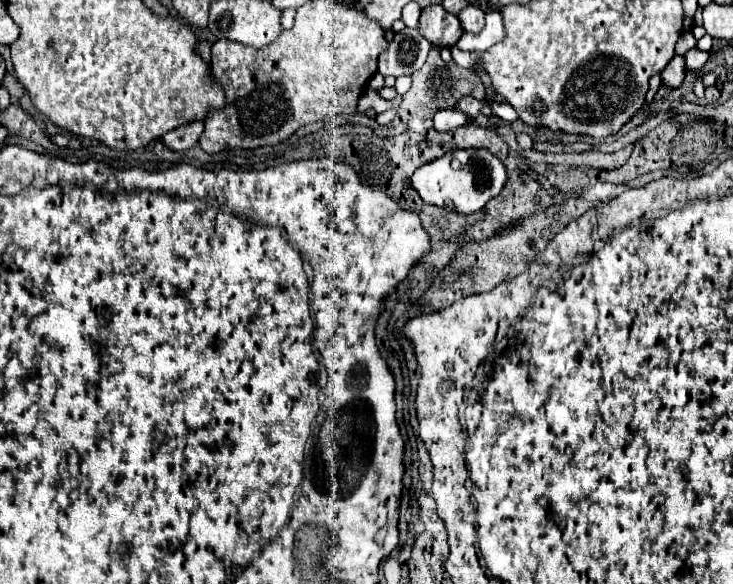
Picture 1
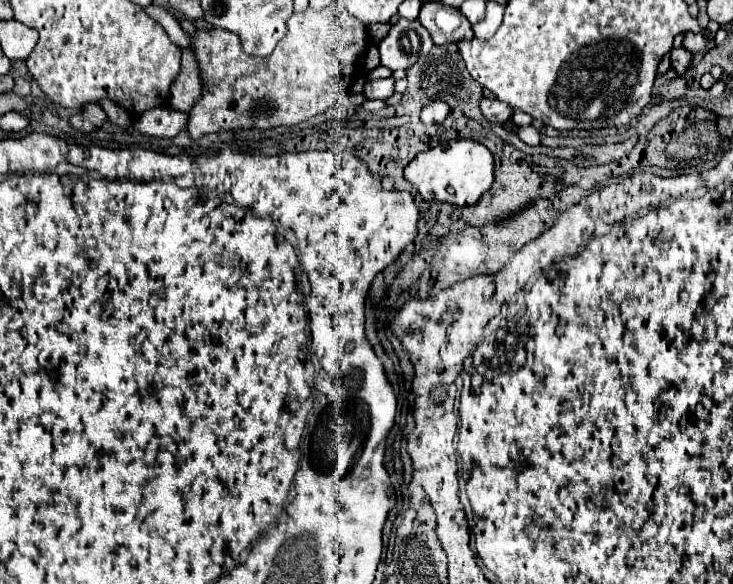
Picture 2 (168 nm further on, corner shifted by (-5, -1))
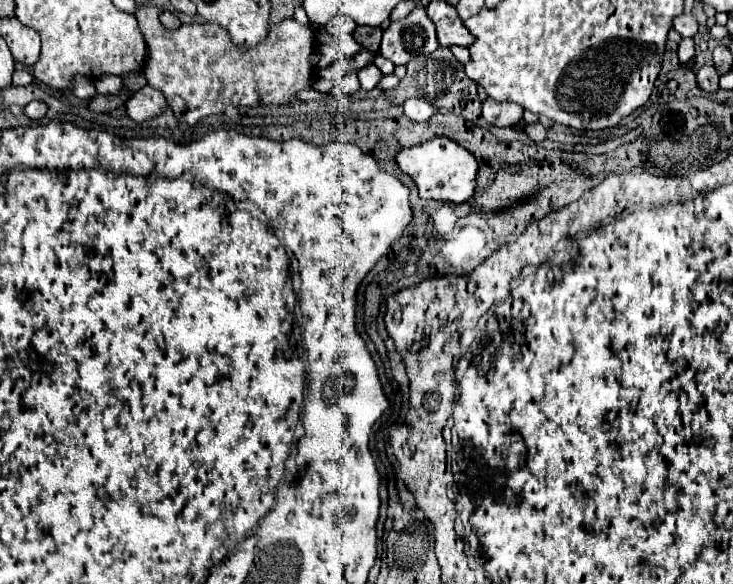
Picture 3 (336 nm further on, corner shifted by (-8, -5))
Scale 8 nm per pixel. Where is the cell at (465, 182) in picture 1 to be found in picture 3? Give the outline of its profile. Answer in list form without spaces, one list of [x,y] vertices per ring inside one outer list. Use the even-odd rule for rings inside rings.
[[[434,137],[420,145],[406,147],[398,151],[396,163],[402,169],[402,173],[412,177],[412,181],[418,187],[420,199],[436,199],[458,205],[468,201],[476,189],[478,161],[474,159],[472,153],[468,153],[464,147],[460,147],[456,141],[448,137]]]

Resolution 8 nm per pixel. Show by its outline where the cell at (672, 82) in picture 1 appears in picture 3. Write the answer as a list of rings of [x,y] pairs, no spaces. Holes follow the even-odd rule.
[[[682,39],[680,45],[678,45],[678,57],[680,57],[680,63],[688,63],[692,57],[694,57],[694,39]]]

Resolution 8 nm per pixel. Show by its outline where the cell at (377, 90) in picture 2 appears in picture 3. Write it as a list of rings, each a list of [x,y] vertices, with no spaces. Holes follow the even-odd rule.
[[[368,65],[368,67],[364,67],[364,69],[358,71],[360,87],[366,89],[366,91],[368,91],[368,89],[374,89],[376,83],[380,81],[380,77],[382,77],[382,73],[380,73],[380,69],[378,69],[376,65]]]

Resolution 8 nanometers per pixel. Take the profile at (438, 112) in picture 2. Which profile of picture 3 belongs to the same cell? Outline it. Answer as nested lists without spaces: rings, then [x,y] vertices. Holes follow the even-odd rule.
[[[408,99],[408,101],[404,101],[402,109],[404,109],[404,115],[410,117],[412,121],[428,121],[428,117],[432,117],[436,113],[436,107],[432,107],[424,99]]]

